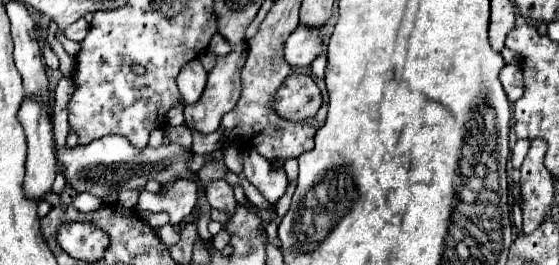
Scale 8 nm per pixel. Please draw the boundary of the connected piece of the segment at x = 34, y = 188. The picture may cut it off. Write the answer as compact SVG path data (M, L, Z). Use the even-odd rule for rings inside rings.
M24 99L18 119L26 133L28 143L28 155L26 155L26 175L24 175L24 195L32 201L42 201L46 193L52 191L52 183L56 177L56 157L54 157L54 135L52 135L52 121L50 121L50 109L42 101L30 101Z

